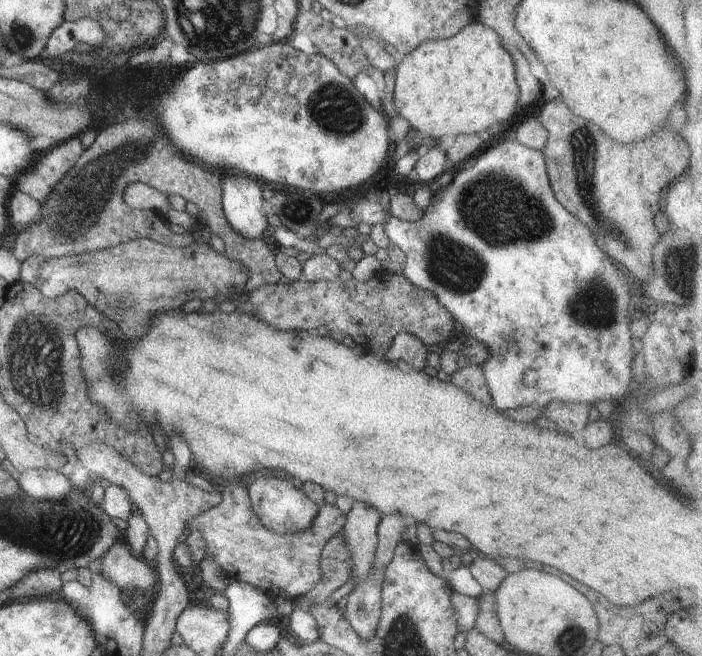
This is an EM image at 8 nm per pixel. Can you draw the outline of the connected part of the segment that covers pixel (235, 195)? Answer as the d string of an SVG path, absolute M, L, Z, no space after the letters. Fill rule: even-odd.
M222 171L221 206L235 232L250 239L263 239L271 228L267 222L268 200L254 178Z

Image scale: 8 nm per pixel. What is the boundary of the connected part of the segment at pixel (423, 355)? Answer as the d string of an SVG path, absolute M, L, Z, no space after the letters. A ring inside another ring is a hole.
M398 333L394 336L389 350L381 357L390 363L406 362L415 371L422 371L427 366L429 352L426 348L416 336L409 333Z

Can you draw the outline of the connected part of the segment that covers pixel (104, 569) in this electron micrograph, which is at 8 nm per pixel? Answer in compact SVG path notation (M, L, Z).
M115 543L101 558L100 575L112 585L125 589L152 591L158 586L154 567L130 554L126 544Z

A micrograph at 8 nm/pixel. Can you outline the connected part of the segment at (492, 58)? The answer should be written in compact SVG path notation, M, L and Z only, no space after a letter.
M473 22L468 24L465 28L462 28L455 36L452 36L448 39L443 40L432 40L425 41L423 44L420 44L413 52L404 56L404 60L396 67L396 82L391 86L391 95L395 99L396 104L400 107L400 117L406 119L410 123L410 127L419 131L422 134L425 134L429 138L440 138L444 137L458 137L460 134L482 134L485 136L486 130L489 126L494 125L495 123L506 122L509 123L514 119L518 110L517 99L519 98L519 89L517 86L517 81L515 78L515 65L513 64L513 58L510 54L503 50L502 47L502 38L490 28L484 27L481 23Z

